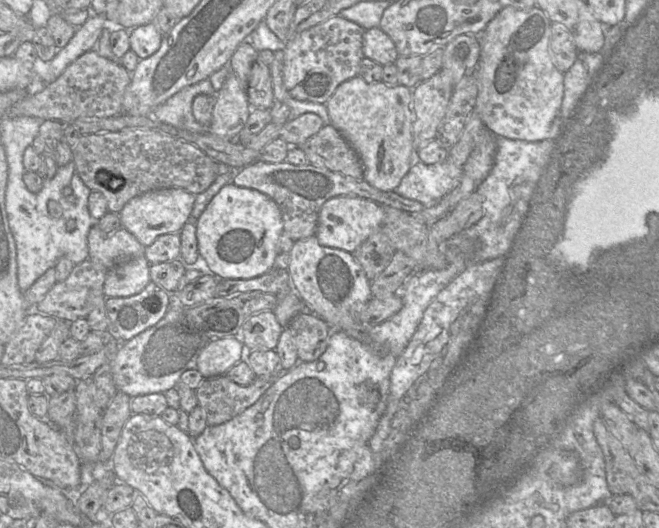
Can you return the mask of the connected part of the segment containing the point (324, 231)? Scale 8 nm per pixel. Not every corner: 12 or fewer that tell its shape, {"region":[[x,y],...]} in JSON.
{"region":[[341,195],[321,207],[320,245],[353,253],[384,208]]}

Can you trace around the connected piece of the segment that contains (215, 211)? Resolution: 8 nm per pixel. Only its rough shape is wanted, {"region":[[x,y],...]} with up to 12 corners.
{"region":[[233,183],[196,224],[212,274],[274,268],[277,203]]}

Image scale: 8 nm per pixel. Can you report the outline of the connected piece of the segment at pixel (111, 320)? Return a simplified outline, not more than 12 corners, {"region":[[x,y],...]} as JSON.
{"region":[[152,281],[106,298],[107,330],[125,343],[158,323],[169,293]]}

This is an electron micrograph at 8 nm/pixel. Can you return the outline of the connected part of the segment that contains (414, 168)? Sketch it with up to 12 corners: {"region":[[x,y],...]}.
{"region":[[448,159],[414,161],[394,191],[431,207],[459,185]]}

